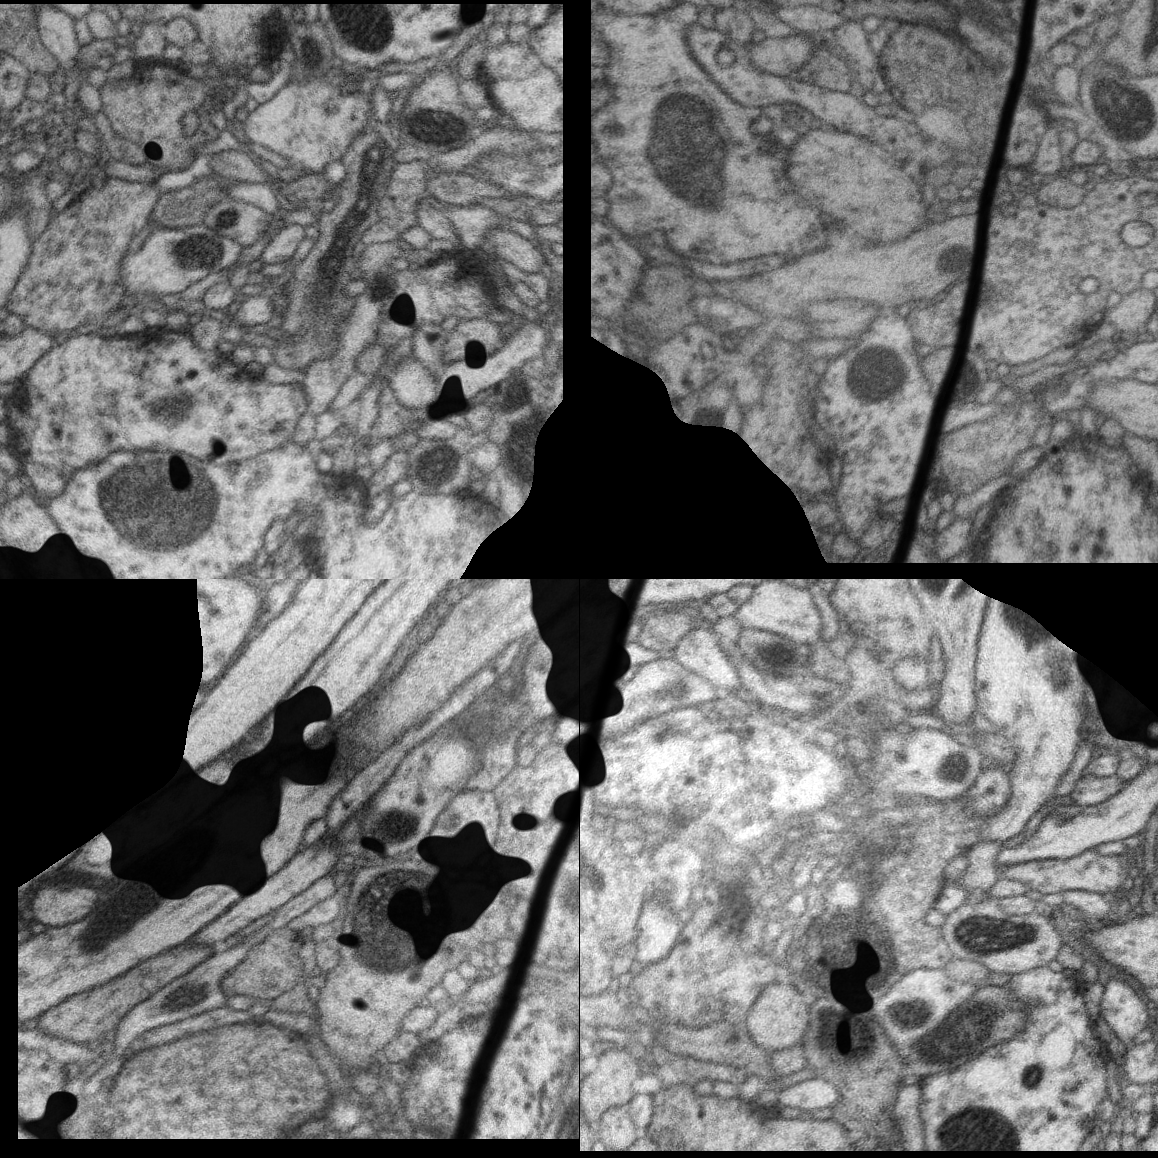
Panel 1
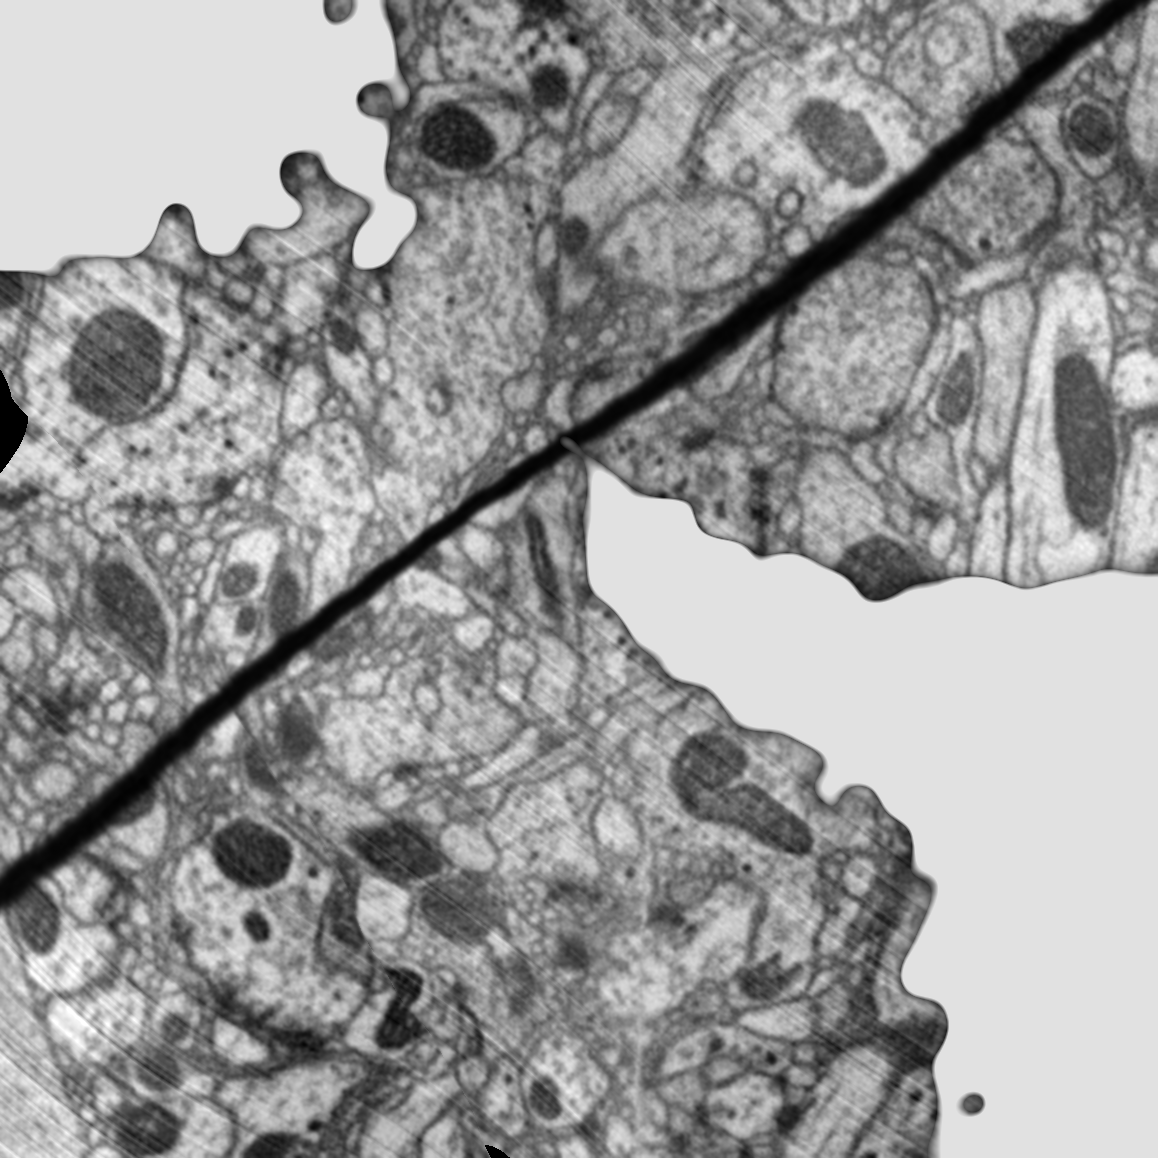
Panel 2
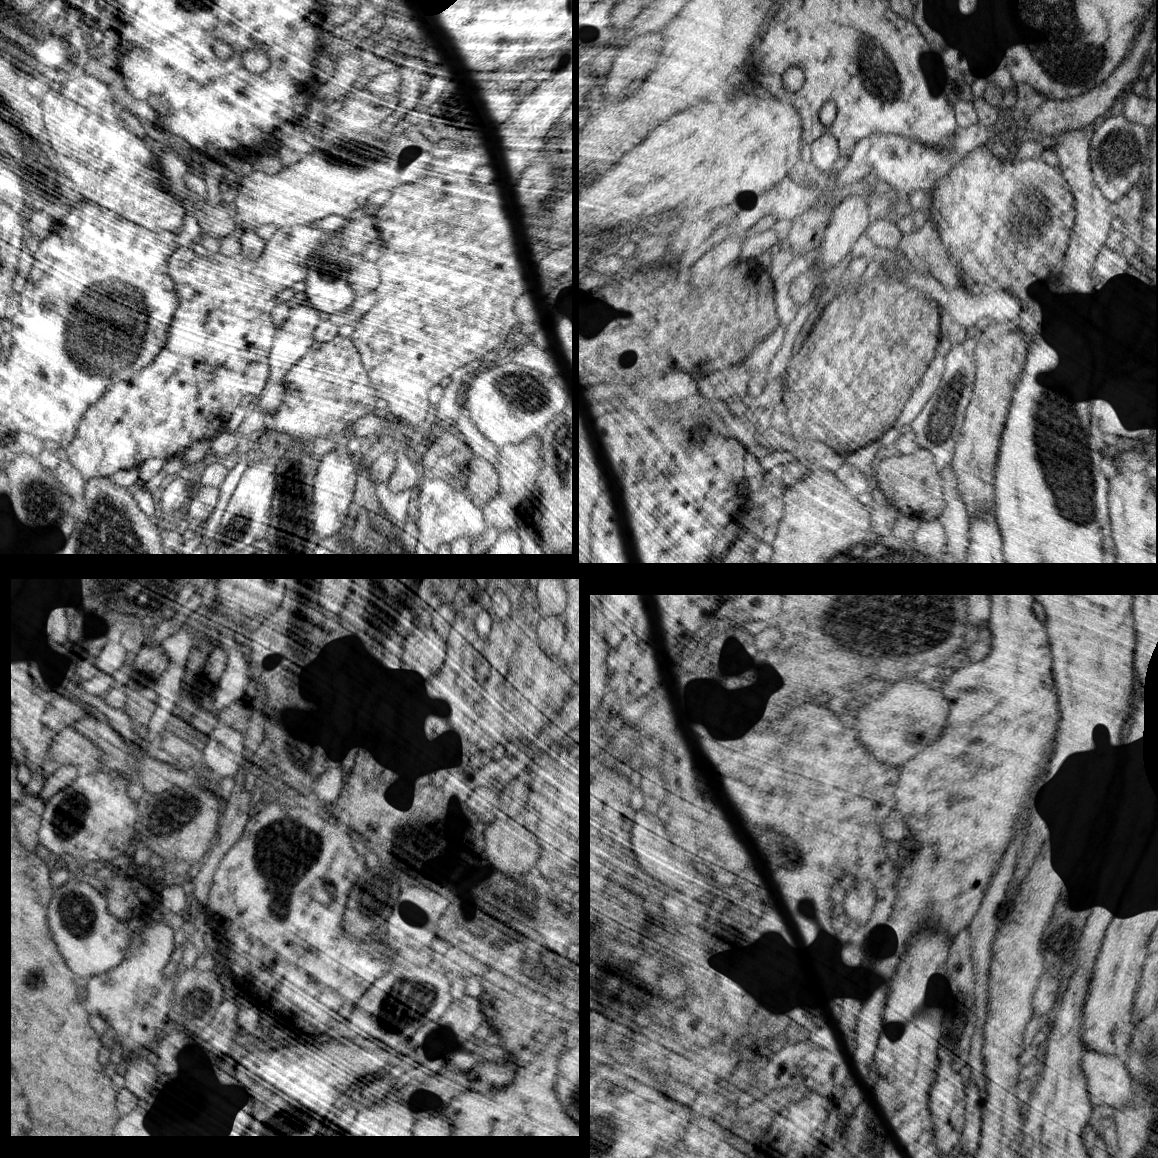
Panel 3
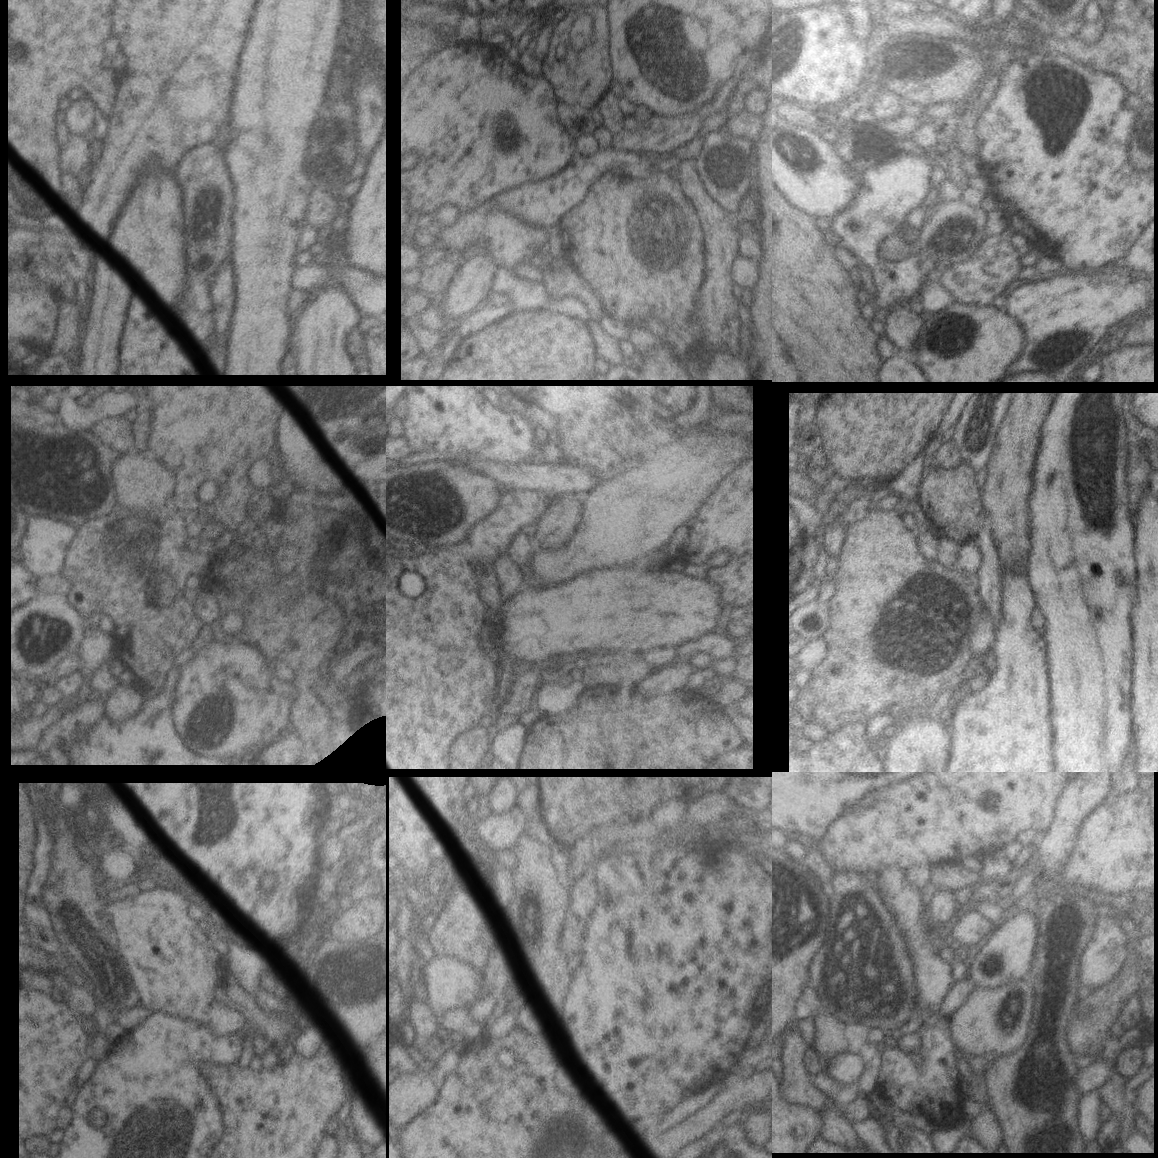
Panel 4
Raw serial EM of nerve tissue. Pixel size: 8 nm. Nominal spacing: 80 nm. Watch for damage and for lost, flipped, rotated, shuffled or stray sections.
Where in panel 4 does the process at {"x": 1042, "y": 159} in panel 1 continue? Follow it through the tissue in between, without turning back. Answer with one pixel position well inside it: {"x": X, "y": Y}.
{"x": 506, "y": 747}

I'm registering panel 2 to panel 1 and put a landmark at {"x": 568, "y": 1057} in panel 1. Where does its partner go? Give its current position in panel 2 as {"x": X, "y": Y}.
{"x": 606, "y": 651}

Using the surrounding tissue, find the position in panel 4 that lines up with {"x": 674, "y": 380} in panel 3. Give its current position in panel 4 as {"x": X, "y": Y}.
{"x": 665, "y": 811}

